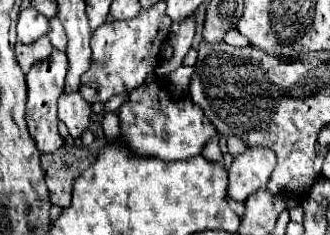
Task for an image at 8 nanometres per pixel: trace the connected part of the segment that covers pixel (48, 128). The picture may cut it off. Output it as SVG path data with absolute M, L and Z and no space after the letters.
M53 51L49 59L37 63L31 67L31 71L25 75L27 79L27 111L25 121L31 137L35 139L35 145L41 153L55 153L65 143L63 137L57 131L57 99L61 97L65 89L65 75L67 75L67 55L63 51Z

